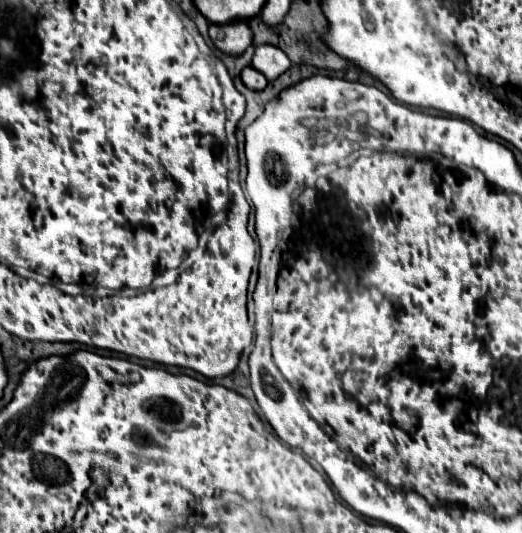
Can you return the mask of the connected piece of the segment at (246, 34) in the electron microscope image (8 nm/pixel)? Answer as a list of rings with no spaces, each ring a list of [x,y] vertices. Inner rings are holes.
[[[235,20],[227,24],[211,24],[209,36],[213,44],[227,54],[241,54],[253,42],[253,32],[245,20]]]

